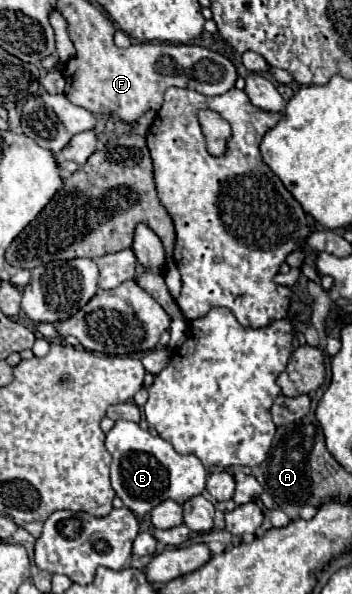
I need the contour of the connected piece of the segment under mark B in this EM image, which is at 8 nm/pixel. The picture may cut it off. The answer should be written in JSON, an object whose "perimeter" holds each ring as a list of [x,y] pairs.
{"perimeter":[[[116,421],[116,425],[106,433],[106,449],[112,453],[112,489],[136,515],[146,515],[166,499],[182,505],[204,491],[206,469],[202,461],[194,455],[176,453],[168,441],[144,431],[138,423]]]}

